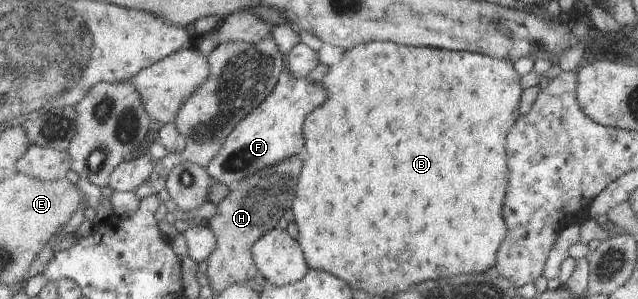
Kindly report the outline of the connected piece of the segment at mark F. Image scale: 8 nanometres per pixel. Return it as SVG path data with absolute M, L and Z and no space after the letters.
M286 63L283 77L274 93L256 111L253 111L230 135L221 154L207 167L208 173L219 182L233 188L262 170L285 162L300 155L306 149L304 125L316 107L328 101L329 89L321 82L315 83L310 77L297 76Z

